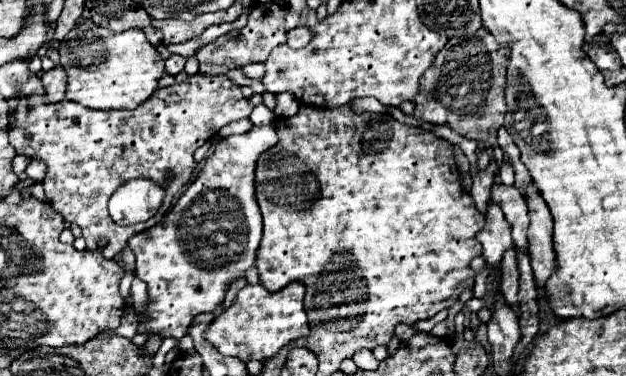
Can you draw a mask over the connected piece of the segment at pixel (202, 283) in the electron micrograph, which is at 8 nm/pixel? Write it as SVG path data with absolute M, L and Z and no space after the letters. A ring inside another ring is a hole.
M272 125L254 127L250 133L222 139L206 159L196 181L192 181L190 187L180 195L164 221L130 237L128 247L136 255L134 273L148 285L148 305L138 313L138 317L144 315L148 321L138 321L138 333L158 335L162 339L182 339L188 333L192 319L200 313L214 311L214 307L224 301L228 285L238 277L244 277L244 273L254 265L256 249L262 237L262 215L256 203L254 171L260 155L266 153L266 149L272 149L276 143L278 135Z

